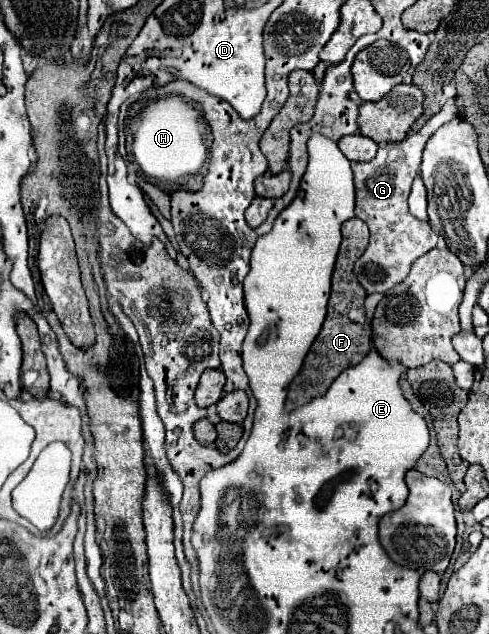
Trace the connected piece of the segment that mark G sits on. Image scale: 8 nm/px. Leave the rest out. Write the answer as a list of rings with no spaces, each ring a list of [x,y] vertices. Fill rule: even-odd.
[[[447,100],[441,106],[441,110],[423,124],[419,132],[411,132],[401,142],[383,144],[377,150],[375,158],[369,162],[353,162],[355,192],[357,192],[355,216],[367,222],[371,230],[369,246],[365,254],[355,262],[355,276],[367,294],[391,290],[395,284],[399,284],[405,278],[415,258],[427,254],[437,246],[439,236],[433,232],[433,228],[409,214],[407,196],[411,192],[413,178],[419,174],[425,142],[435,130],[439,130],[443,124],[451,122],[453,118],[457,118],[457,108],[453,100]]]

